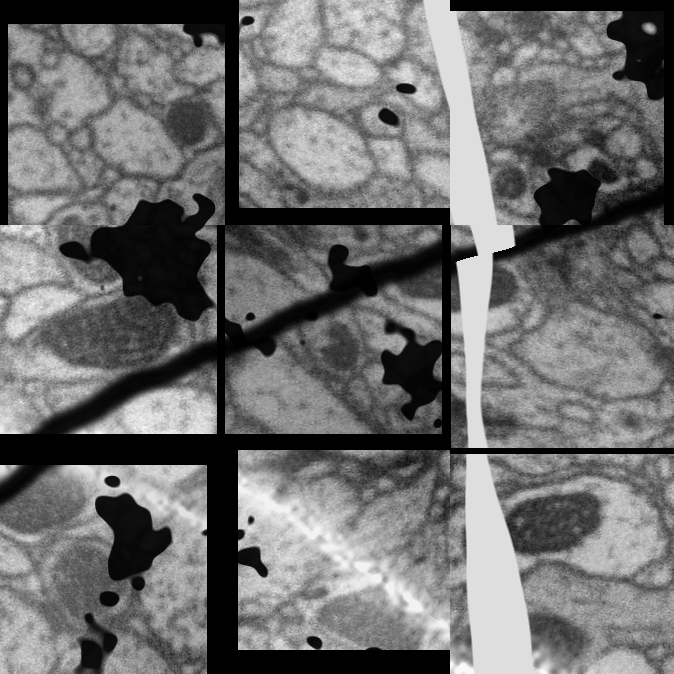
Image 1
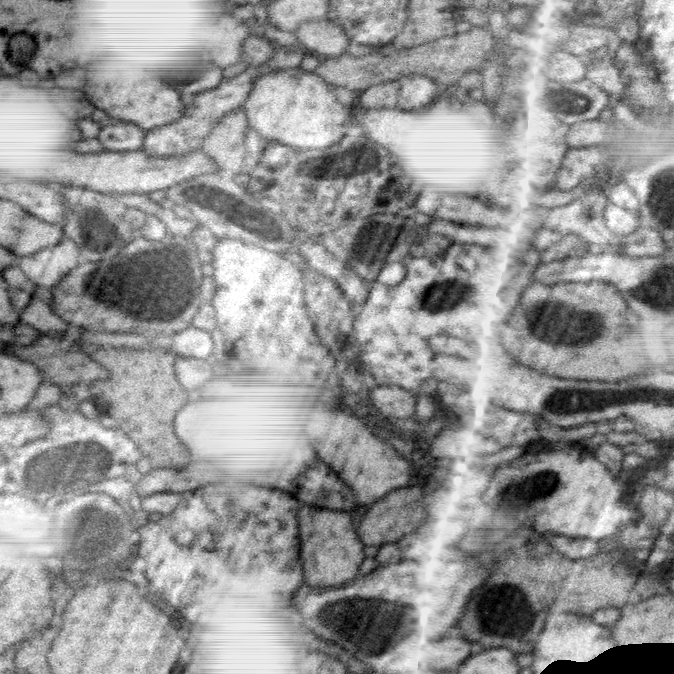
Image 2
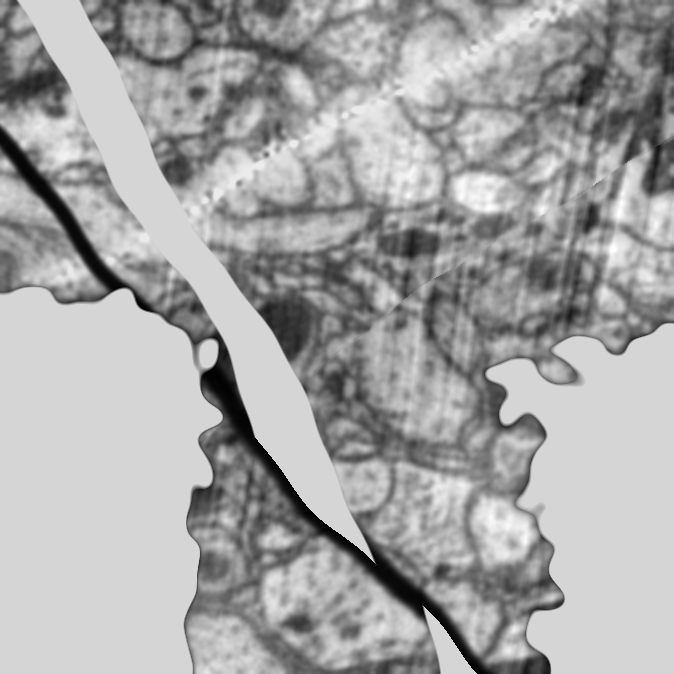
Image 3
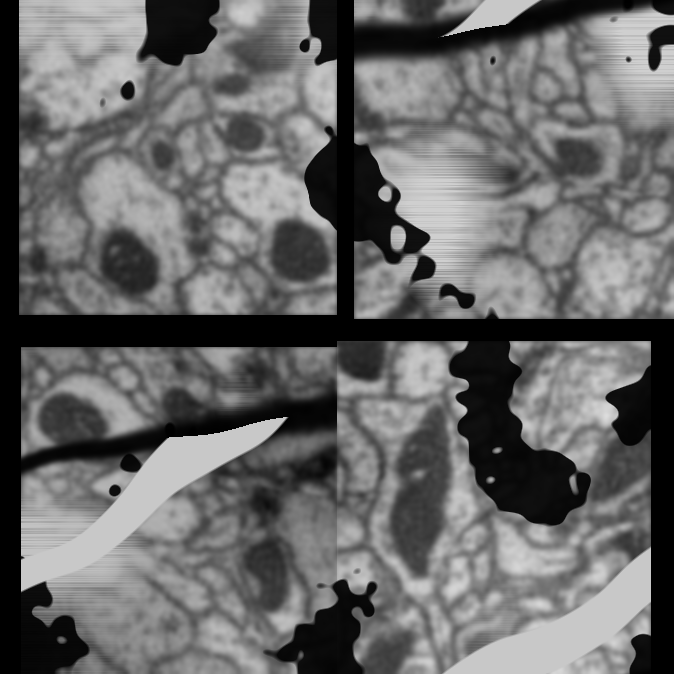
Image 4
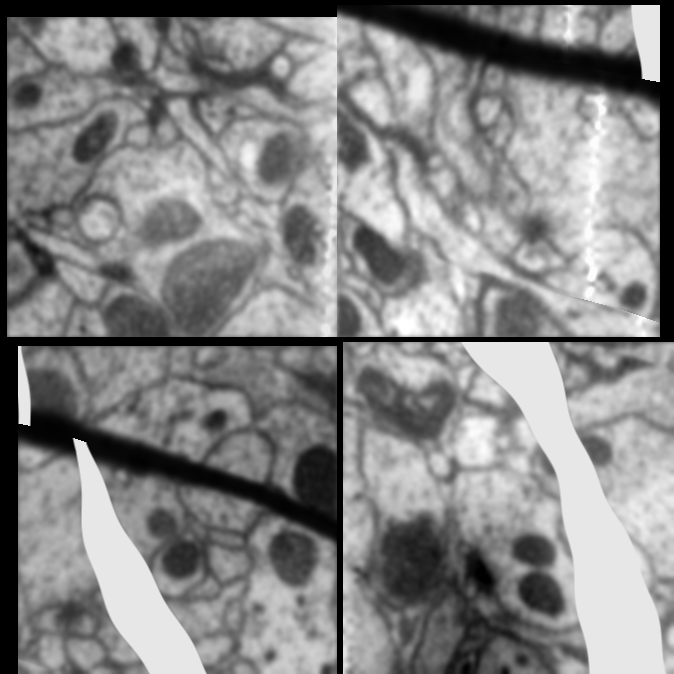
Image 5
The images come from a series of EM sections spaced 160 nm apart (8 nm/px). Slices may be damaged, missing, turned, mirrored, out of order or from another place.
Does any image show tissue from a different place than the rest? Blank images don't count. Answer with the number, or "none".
5

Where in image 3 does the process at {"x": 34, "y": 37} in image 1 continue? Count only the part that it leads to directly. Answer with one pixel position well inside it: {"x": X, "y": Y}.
{"x": 74, "y": 120}

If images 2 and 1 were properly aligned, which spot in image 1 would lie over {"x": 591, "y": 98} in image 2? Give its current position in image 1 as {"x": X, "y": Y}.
{"x": 632, "y": 169}

